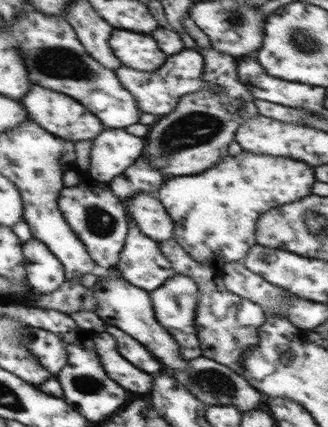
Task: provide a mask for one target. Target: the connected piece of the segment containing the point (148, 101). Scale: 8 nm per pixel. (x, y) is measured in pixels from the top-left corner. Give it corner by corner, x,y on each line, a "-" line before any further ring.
184,48
177,54
167,57
168,59
162,65
162,69
158,69
154,73
136,71
136,69
131,67
120,67
116,71
120,83
132,93
138,107
141,107
144,113
152,113
152,115
158,115
159,117
168,115
177,106
179,99
183,95
203,90
204,88
224,94
220,87
203,80
205,59
198,51
198,48

